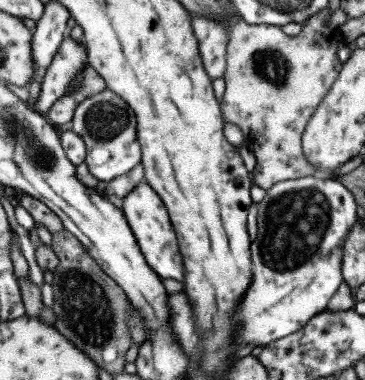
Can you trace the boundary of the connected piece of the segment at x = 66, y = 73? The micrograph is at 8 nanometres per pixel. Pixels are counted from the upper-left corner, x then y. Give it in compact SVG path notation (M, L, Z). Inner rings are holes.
M70 36L64 37L50 65L47 65L39 97L31 102L36 113L46 115L50 107L65 95L84 65L87 65L87 45L79 44Z

